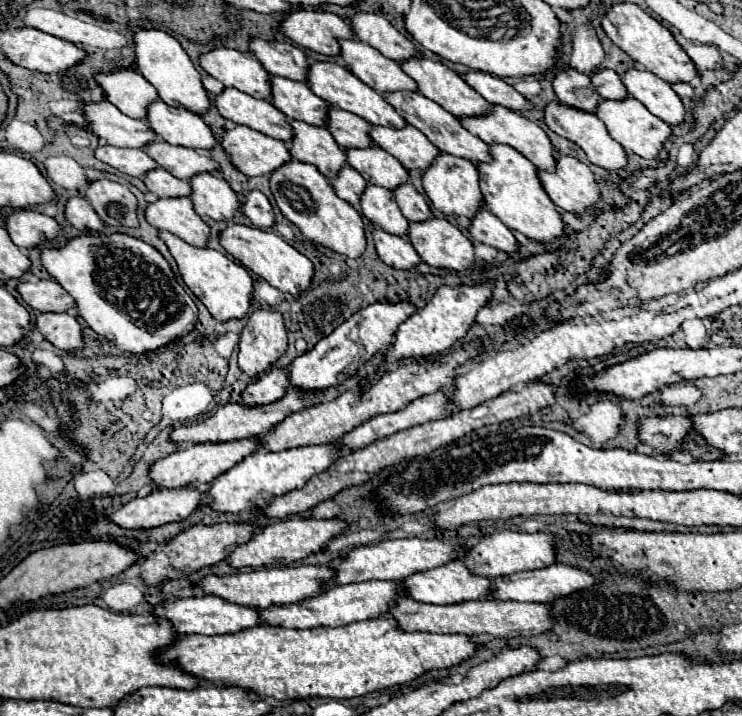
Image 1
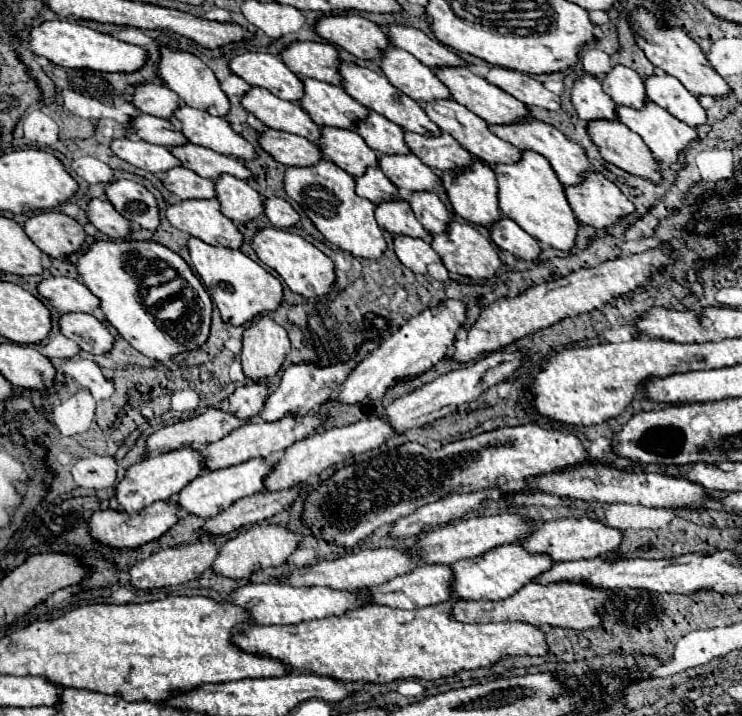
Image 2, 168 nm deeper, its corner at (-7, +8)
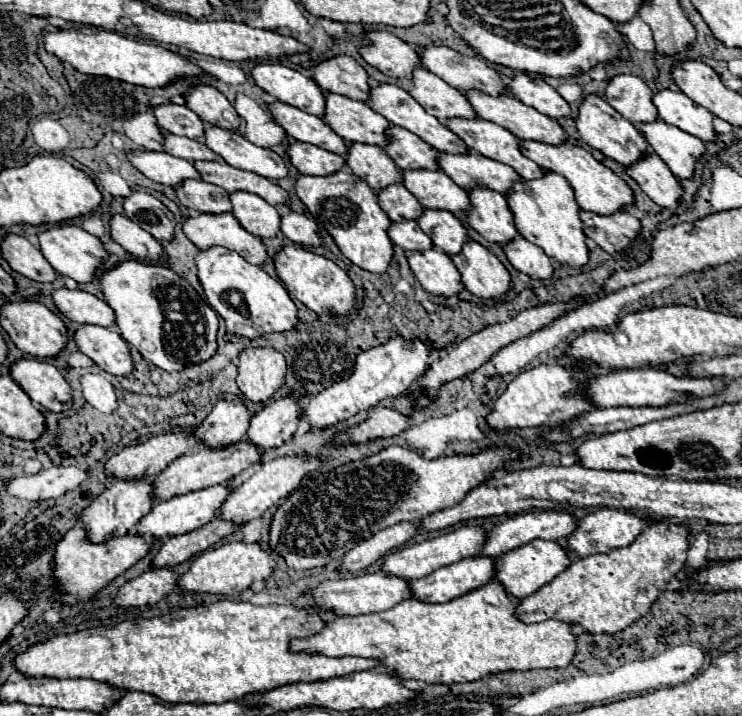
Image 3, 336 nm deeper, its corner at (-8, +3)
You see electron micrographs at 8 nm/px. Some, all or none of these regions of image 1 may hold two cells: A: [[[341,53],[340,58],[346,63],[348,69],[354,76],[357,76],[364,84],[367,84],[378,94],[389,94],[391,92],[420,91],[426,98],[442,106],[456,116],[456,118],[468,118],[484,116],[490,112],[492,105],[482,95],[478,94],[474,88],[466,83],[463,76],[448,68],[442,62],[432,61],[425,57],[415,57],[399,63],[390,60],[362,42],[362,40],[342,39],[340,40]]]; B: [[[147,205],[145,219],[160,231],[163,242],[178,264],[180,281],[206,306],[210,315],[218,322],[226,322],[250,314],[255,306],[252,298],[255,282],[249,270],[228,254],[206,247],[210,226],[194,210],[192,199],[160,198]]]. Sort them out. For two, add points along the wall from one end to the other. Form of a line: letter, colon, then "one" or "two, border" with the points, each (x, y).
A: two, border (401, 63), (400, 66), (417, 84), (419, 90)
B: two, border (160, 231), (167, 230), (192, 245), (205, 247)

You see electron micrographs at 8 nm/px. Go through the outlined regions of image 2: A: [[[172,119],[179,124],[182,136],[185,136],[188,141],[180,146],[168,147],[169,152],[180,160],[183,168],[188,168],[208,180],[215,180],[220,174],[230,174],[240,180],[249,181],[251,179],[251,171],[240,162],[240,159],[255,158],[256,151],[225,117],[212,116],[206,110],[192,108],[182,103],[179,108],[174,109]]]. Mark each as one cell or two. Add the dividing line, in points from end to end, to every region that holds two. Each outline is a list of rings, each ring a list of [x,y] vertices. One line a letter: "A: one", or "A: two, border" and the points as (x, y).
A: two, border (188, 141), (204, 147), (210, 147), (226, 155), (233, 155), (239, 159)

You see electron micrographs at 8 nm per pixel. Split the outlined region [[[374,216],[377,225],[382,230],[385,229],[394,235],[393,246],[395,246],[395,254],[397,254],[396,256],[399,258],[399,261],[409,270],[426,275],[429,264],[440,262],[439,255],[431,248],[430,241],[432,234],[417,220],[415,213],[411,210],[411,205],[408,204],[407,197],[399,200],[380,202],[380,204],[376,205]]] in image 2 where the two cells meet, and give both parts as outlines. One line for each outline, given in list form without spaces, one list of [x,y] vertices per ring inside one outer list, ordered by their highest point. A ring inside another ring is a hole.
[[[407,197],[380,202],[380,204],[376,205],[374,216],[377,225],[392,235],[421,238],[425,239],[428,243],[432,239],[432,234],[422,226],[413,210],[411,210]]]
[[[394,235],[393,246],[399,261],[412,272],[426,275],[429,264],[440,262],[439,255],[425,239]]]

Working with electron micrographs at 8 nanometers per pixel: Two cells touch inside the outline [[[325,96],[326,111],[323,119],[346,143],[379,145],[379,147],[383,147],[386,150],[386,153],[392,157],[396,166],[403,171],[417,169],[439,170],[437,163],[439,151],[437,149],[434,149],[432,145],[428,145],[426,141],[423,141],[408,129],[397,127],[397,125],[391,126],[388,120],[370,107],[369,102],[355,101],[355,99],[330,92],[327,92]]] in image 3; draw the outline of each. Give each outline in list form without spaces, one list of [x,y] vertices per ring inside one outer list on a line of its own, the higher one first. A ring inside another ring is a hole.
[[[330,92],[325,96],[323,119],[346,143],[365,143],[383,148],[390,144],[387,131],[391,123],[376,113],[369,102],[355,101]]]
[[[394,125],[388,129],[387,137],[391,141],[383,149],[392,157],[400,170],[439,170],[437,163],[439,151],[432,145],[428,145],[418,135]]]

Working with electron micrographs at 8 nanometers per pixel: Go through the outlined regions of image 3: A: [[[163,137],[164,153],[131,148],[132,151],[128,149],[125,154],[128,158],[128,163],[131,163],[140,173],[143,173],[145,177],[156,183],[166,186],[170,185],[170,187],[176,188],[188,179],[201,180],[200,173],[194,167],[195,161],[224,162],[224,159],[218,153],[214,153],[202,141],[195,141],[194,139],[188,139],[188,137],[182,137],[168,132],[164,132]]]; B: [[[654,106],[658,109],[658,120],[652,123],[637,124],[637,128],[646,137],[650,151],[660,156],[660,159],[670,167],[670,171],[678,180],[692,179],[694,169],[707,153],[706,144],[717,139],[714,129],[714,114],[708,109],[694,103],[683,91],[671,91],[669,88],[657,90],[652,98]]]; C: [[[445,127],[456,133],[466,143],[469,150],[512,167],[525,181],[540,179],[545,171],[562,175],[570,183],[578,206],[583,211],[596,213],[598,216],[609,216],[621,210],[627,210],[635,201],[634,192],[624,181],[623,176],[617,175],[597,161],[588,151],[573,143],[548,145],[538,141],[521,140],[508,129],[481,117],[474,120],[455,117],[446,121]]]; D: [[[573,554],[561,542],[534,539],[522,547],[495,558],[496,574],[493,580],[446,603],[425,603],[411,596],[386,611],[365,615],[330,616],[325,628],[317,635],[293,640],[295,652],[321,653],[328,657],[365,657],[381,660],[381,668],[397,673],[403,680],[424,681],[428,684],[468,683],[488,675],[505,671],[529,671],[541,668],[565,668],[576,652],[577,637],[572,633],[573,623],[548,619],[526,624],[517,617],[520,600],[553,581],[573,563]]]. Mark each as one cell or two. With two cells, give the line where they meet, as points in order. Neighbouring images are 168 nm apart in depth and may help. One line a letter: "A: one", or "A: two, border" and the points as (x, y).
A: two, border (164, 152), (186, 158), (193, 163)
B: two, border (658, 118), (697, 136), (705, 144)
C: two, border (521, 140), (519, 142), (519, 149), (545, 170)
D: two, border (493, 580), (497, 580), (507, 592), (520, 599)

